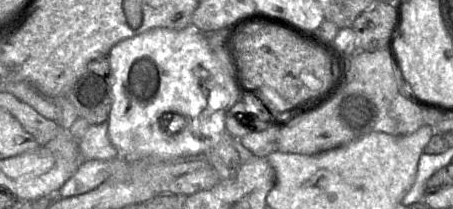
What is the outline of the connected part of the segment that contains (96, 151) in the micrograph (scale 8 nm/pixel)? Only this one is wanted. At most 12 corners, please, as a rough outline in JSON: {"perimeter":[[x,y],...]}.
{"perimeter":[[108,121],[90,125],[79,140],[81,162],[112,160],[118,152]]}

